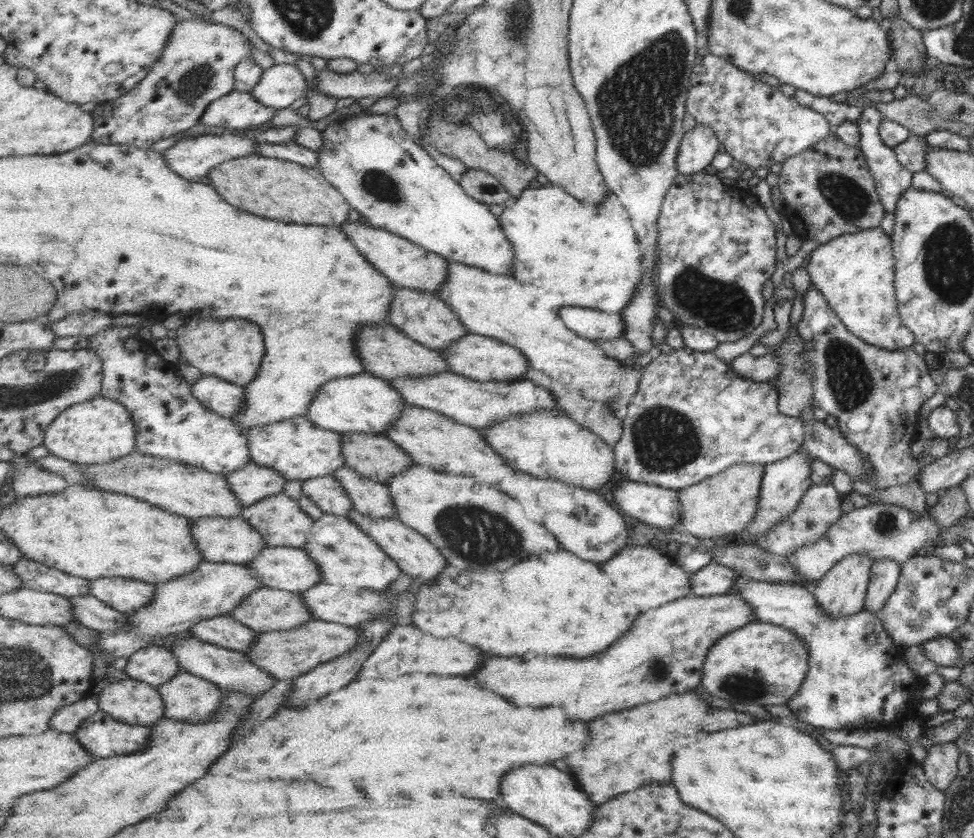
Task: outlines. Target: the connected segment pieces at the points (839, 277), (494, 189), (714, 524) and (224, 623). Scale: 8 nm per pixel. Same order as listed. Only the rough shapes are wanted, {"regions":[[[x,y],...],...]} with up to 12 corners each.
{"regions":[[[841,234],[803,261],[853,336],[913,345],[897,312],[891,239]],[[467,169],[460,183],[469,196],[488,205],[512,196],[486,170]],[[740,463],[679,490],[697,539],[756,518],[764,465]],[[231,615],[191,628],[197,638],[247,652],[259,633]]]}

